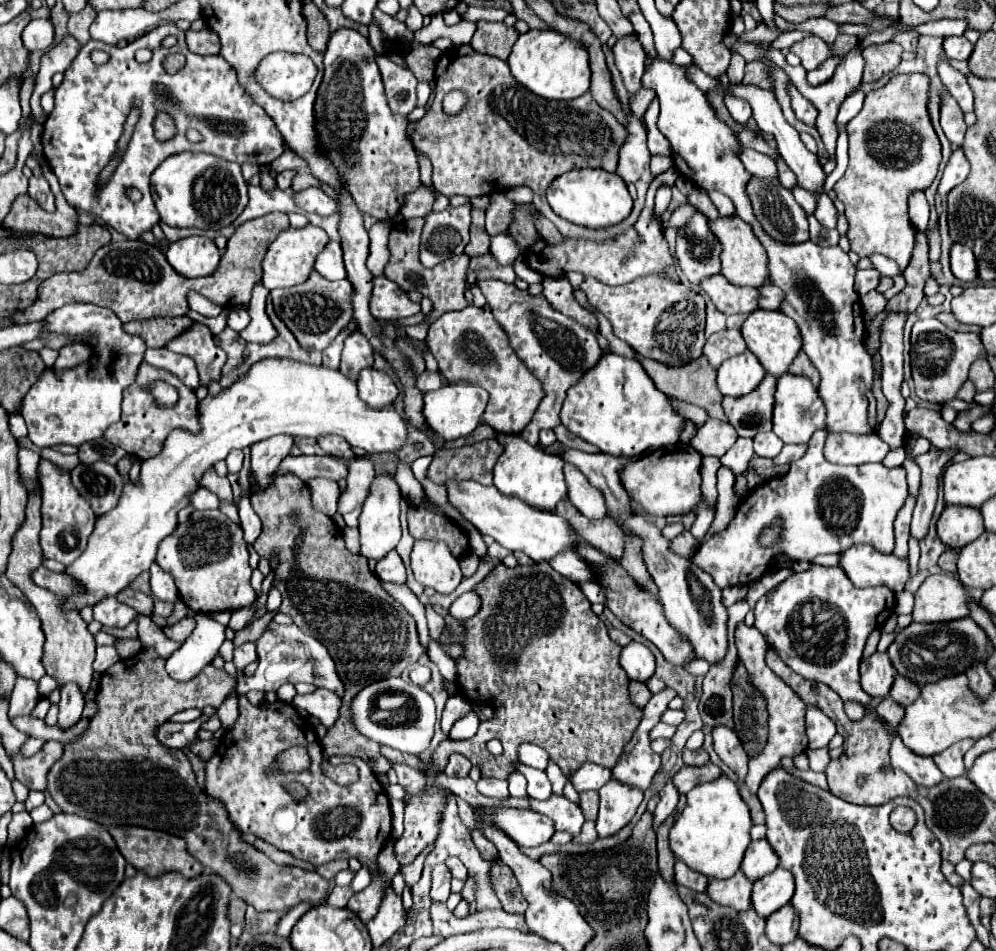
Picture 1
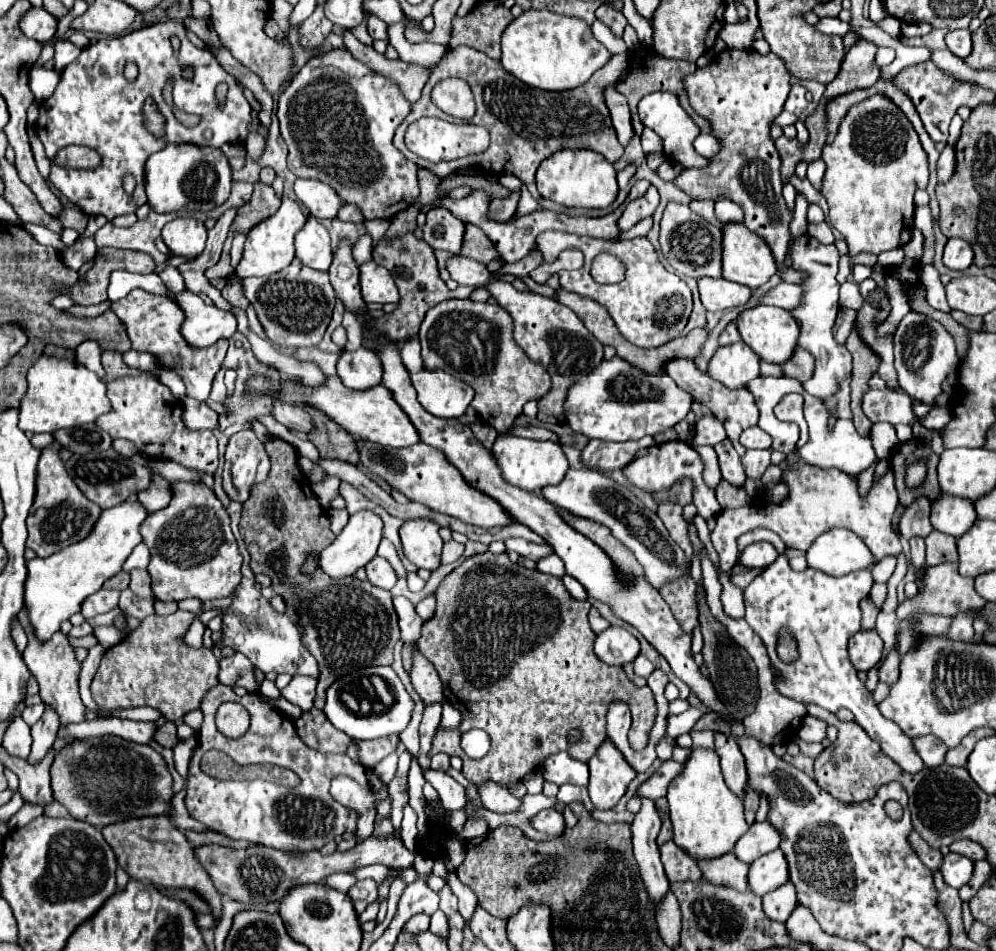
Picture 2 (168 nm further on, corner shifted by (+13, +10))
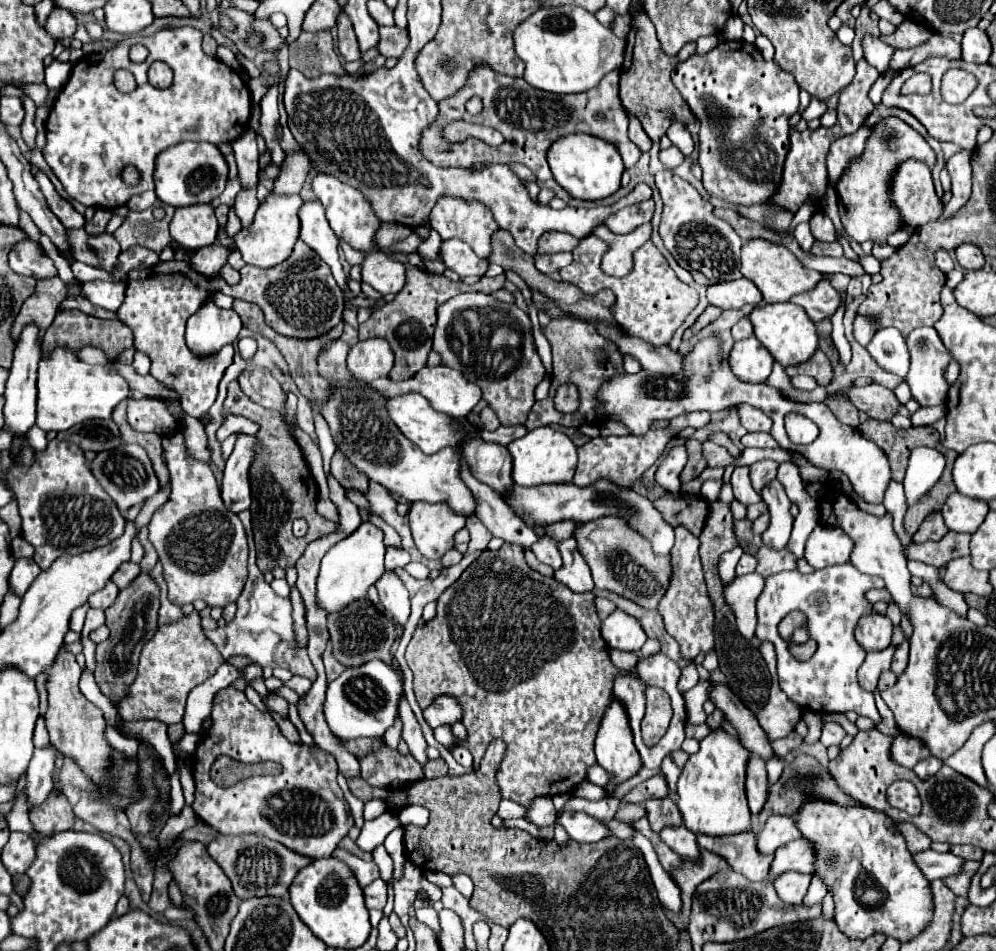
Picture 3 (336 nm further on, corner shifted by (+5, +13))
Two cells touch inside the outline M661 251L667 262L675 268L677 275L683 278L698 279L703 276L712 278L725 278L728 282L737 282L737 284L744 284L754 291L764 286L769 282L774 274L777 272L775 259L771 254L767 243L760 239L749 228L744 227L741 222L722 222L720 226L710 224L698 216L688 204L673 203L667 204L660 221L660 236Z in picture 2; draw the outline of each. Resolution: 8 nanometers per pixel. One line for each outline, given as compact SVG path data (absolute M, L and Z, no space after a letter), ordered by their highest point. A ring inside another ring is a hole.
M667 204L660 221L661 251L667 262L683 278L722 277L722 235L718 225L698 216L688 204Z
M722 222L719 227L722 235L722 278L744 284L754 291L769 282L777 272L777 266L767 243L741 222Z

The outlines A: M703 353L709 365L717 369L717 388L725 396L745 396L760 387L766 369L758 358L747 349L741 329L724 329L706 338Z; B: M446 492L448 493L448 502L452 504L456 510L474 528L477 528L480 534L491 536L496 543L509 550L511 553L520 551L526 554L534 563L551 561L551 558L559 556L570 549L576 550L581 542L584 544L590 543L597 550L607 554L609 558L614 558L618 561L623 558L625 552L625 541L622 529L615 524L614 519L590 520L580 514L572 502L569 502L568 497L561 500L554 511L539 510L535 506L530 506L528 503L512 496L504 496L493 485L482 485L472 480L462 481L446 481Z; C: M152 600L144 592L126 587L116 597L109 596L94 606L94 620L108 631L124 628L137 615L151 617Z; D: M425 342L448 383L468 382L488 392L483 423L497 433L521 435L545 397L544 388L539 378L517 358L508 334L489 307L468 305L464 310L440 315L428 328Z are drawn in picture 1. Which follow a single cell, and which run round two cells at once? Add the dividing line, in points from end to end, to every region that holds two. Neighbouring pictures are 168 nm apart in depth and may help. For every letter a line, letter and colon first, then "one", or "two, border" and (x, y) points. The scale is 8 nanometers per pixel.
A: two, border (746, 349), (728, 357), (717, 369)
B: two, border (552, 512), (563, 517), (582, 541)
C: two, border (115, 597), (129, 605), (137, 614)
D: one

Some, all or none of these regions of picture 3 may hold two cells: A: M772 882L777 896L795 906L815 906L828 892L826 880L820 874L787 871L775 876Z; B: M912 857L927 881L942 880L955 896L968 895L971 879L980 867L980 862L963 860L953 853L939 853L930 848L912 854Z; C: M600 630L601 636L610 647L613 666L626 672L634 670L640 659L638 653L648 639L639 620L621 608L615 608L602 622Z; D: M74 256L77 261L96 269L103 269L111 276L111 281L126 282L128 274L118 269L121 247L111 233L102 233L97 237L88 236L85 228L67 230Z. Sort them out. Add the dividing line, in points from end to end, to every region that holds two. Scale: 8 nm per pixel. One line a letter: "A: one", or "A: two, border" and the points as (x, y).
A: two, border (813, 875), (809, 881), (802, 903)
B: two, border (964, 860), (958, 872), (941, 879)
C: two, border (610, 650), (616, 648), (633, 651), (637, 654)
D: one

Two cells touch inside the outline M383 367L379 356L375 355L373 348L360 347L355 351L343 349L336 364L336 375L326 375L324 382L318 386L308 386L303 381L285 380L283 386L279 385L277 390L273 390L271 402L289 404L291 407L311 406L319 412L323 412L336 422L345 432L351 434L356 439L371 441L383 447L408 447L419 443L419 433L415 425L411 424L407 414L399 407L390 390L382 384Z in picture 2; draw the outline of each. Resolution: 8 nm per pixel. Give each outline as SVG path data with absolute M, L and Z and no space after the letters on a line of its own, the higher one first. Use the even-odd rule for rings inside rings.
M363 346L351 352L343 349L336 364L336 375L346 388L363 391L382 384L383 367L373 348Z
M326 375L324 382L318 386L308 386L303 381L285 380L283 386L279 385L277 390L273 390L271 402L289 404L291 407L311 406L329 416L354 438L383 447L408 447L420 441L415 425L411 424L407 414L395 403L390 390L384 384L360 391L346 388L338 375Z

